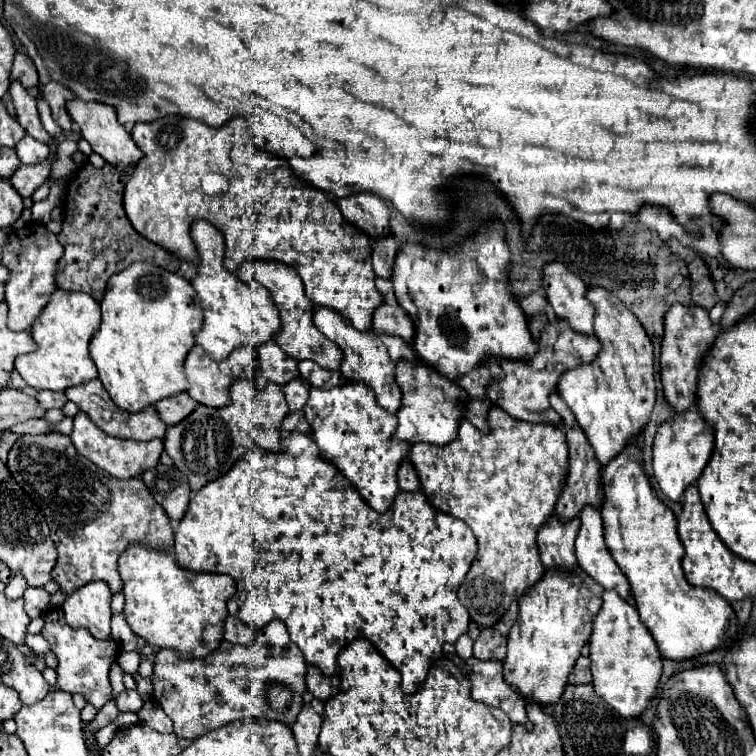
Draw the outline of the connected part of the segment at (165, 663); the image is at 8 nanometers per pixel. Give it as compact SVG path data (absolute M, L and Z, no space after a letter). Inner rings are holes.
M274 620L272 624L256 632L256 642L252 648L224 640L220 648L210 656L206 656L204 660L184 660L170 650L158 650L158 654L154 656L152 688L156 702L174 722L174 734L178 738L194 740L204 732L210 732L240 718L280 720L282 724L292 726L304 704L302 700L302 694L306 692L304 678L306 678L306 662L300 650L296 648L296 644L292 644L284 624L280 620ZM270 682L290 686L294 698L288 712L284 714L274 712L266 704L266 688Z

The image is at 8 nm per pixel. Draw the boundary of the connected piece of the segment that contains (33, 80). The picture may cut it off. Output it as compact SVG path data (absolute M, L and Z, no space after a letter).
M18 52L16 58L14 58L14 66L12 66L12 80L20 82L26 90L34 90L36 84L38 84L38 74L36 74L36 68L32 64L32 60Z

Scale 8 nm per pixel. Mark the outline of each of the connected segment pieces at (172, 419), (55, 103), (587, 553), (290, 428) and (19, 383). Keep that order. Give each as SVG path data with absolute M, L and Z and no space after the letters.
M186 392L182 394L176 394L176 396L170 396L170 398L164 398L156 404L156 410L160 414L160 418L172 426L172 424L178 424L180 420L184 420L186 416L190 416L196 408L196 400L192 400Z
M48 82L44 88L42 88L42 96L46 98L46 102L50 104L52 108L52 118L56 120L56 124L62 128L62 134L70 134L72 132L72 118L68 116L66 112L66 102L68 100L74 100L76 96L64 88L62 84L58 82Z
M586 506L580 514L580 532L576 538L578 564L592 580L604 586L604 590L616 590L622 598L630 596L630 582L624 572L614 564L604 536L602 536L602 516L596 508Z
M290 412L288 420L284 420L282 424L284 432L304 432L310 434L312 428L308 428L308 422L304 420L304 412Z
M14 369L11 374L11 385L13 388L21 390L28 395L36 395L36 390L25 383L16 369Z

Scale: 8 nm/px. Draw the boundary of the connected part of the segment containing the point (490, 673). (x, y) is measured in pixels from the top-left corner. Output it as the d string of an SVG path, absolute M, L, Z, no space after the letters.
M468 660L470 666L470 682L472 682L472 698L502 708L508 718L514 724L524 724L526 728L532 728L530 720L526 718L524 700L516 696L516 692L504 682L502 676L502 661L499 660Z

